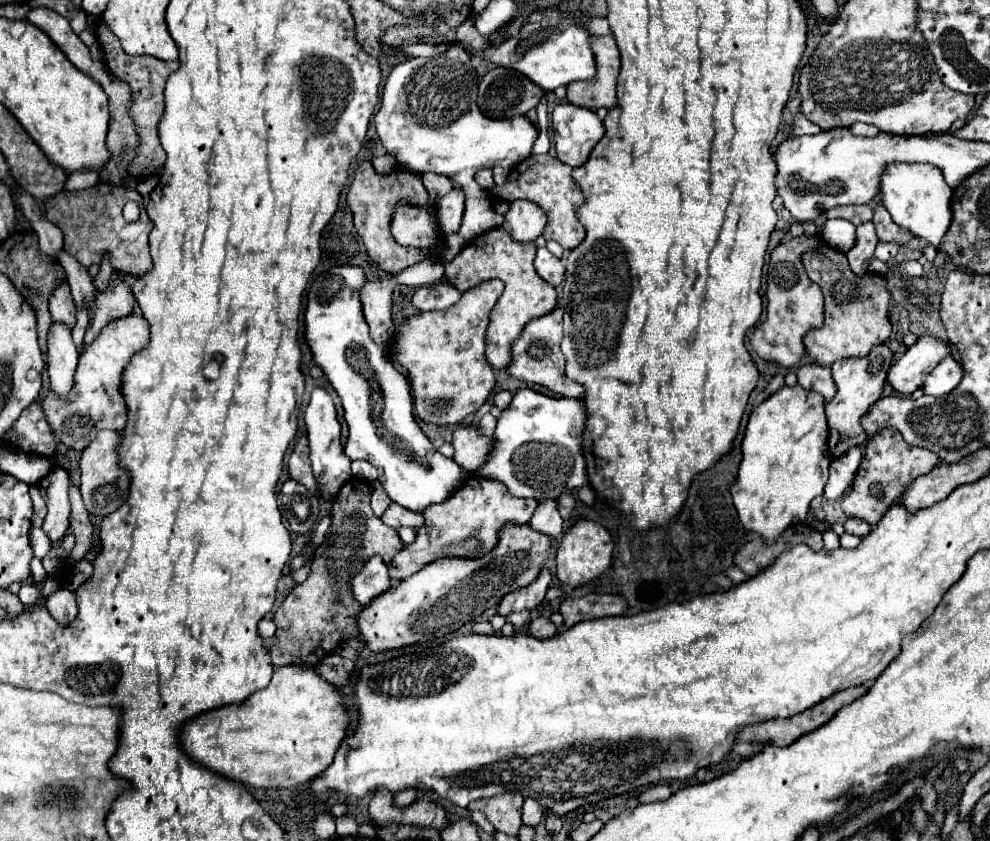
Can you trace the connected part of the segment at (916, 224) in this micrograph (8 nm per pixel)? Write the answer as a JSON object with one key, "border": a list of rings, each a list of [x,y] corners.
{"border":[[[895,163],[889,165],[885,177],[881,177],[881,201],[903,229],[911,231],[915,237],[925,239],[933,247],[945,237],[949,223],[953,219],[951,209],[951,187],[945,183],[943,173],[935,165],[927,163]]]}

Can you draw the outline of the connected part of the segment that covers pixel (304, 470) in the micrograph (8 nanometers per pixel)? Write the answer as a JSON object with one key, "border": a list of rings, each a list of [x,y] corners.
{"border":[[[301,437],[295,447],[293,447],[293,453],[289,457],[289,463],[287,463],[287,469],[289,469],[289,475],[291,479],[295,479],[297,483],[305,485],[309,493],[317,495],[317,479],[311,471],[311,463],[309,463],[309,447],[307,447],[307,437]]]}

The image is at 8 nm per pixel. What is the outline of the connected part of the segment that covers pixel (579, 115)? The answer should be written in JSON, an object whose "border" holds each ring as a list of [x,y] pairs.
{"border":[[[571,103],[557,105],[551,121],[557,159],[569,167],[581,167],[605,133],[595,111]]]}

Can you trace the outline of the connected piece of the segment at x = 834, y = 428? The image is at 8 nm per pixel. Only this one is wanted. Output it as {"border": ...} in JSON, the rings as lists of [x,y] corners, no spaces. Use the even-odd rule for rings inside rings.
{"border":[[[875,347],[867,357],[863,359],[841,359],[831,365],[833,371],[833,381],[837,387],[837,393],[831,401],[825,403],[825,413],[827,413],[827,423],[829,423],[829,453],[833,459],[845,455],[851,447],[855,445],[865,445],[867,435],[859,425],[859,417],[869,409],[871,403],[875,403],[885,387],[887,371],[893,363],[889,347]]]}

